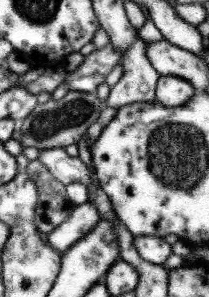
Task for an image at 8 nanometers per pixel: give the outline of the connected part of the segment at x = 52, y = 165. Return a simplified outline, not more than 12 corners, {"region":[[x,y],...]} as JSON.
{"region":[[62,148],[39,150],[37,160],[64,186],[75,182],[96,196],[93,173]]}

